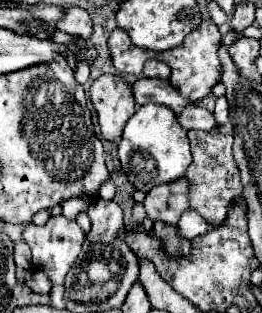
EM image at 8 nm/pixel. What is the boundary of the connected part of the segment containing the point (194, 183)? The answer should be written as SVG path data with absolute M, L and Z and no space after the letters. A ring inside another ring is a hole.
M227 122L213 130L191 130L189 140L191 140L191 152L193 152L193 164L185 174L189 182L189 204L211 226L219 226L225 220L229 206L241 196L241 180L231 154L233 126Z

